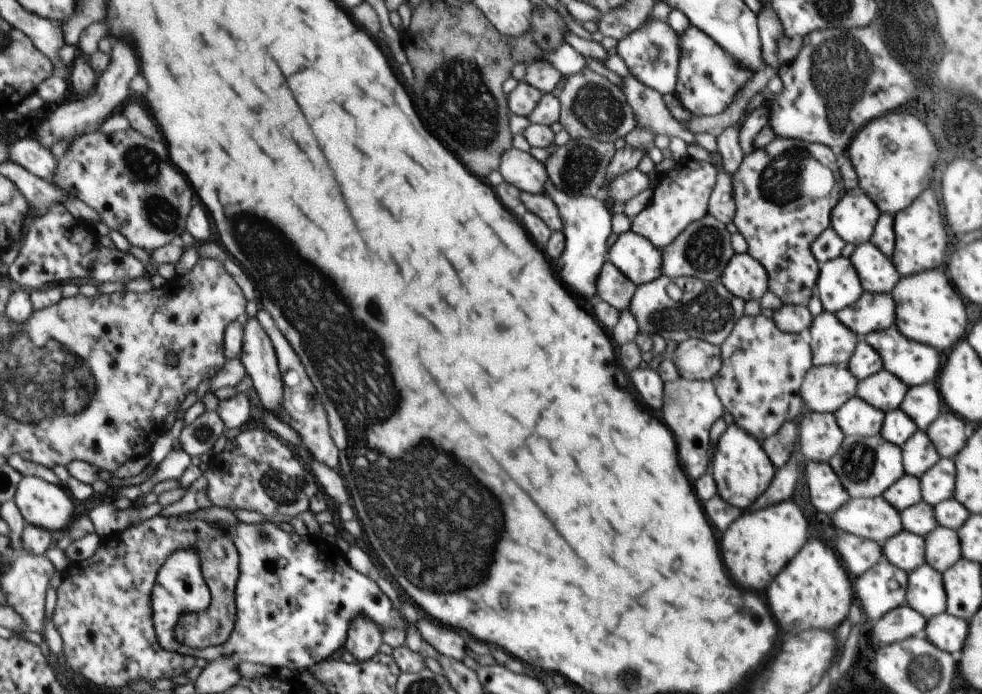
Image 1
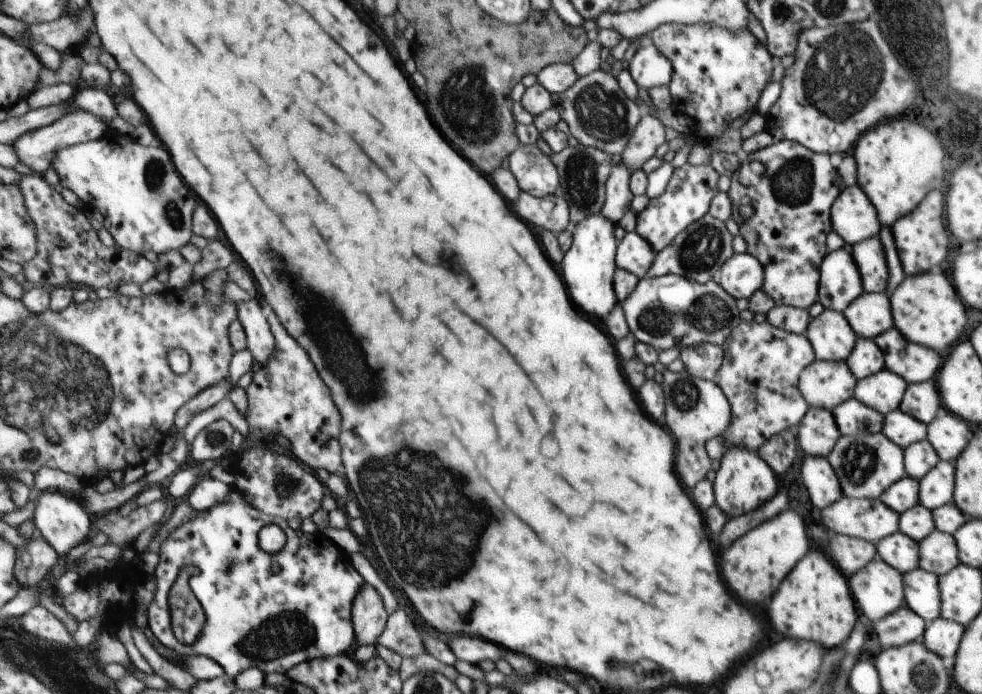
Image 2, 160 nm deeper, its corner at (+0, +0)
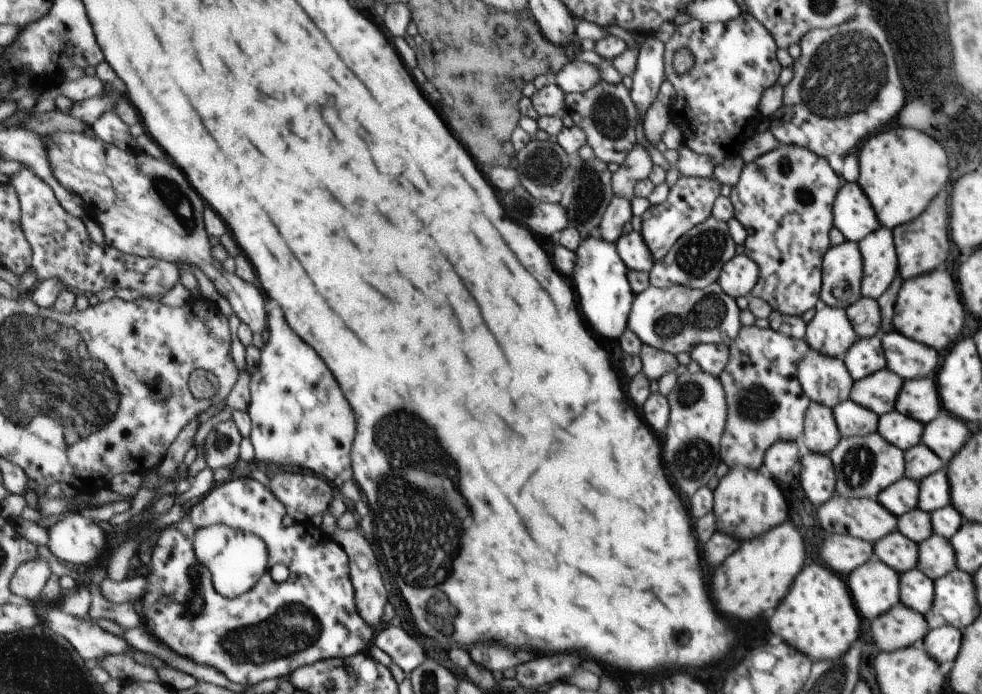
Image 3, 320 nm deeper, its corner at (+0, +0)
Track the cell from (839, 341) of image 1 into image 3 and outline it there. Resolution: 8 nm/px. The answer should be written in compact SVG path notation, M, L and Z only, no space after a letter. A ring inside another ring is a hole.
M823 304L806 324L804 339L813 350L842 359L857 340L855 333L844 309Z

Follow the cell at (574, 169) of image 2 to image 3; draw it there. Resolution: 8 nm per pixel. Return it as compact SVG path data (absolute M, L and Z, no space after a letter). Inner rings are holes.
M593 157L590 160L583 160L581 166L573 170L573 196L571 196L571 201L565 211L568 224L577 230L582 241L597 230L603 213L610 203L613 195L610 185L610 176L612 174L607 169L607 164L597 157Z

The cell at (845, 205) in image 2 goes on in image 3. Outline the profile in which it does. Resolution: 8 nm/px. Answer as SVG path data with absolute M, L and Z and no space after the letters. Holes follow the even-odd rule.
M856 182L845 183L835 195L833 226L845 241L854 243L879 228L874 210Z

